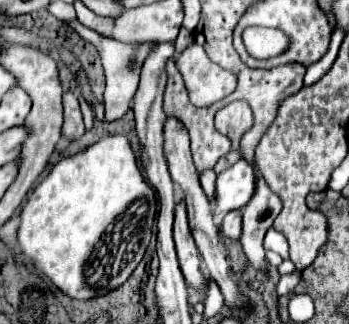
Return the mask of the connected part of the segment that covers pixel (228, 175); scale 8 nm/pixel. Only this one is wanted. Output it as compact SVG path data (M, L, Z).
M240 159L216 179L216 213L242 209L254 195L254 187L256 171L248 161Z

